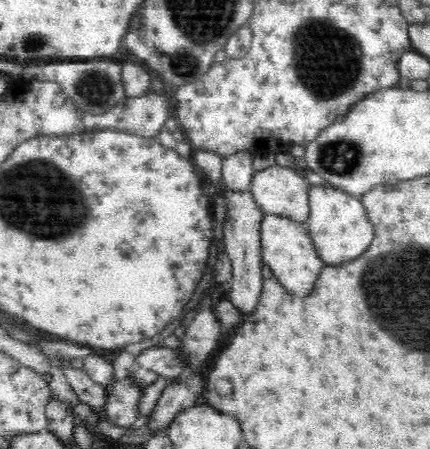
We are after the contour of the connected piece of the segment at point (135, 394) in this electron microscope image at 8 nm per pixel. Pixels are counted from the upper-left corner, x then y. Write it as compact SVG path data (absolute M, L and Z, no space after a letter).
M128 377L118 381L114 386L114 392L106 399L105 414L108 422L116 426L129 426L137 418L138 400L142 396L142 391L138 386L128 381Z

